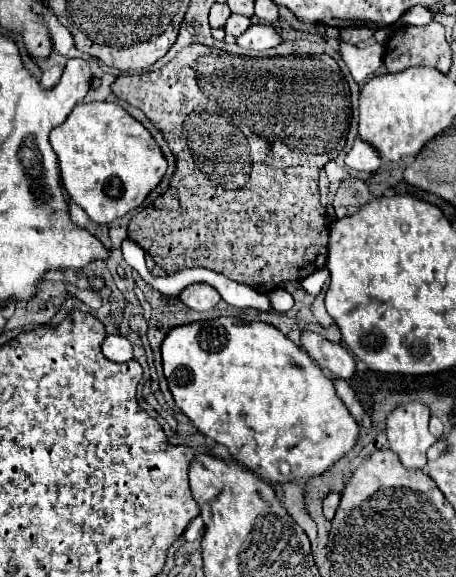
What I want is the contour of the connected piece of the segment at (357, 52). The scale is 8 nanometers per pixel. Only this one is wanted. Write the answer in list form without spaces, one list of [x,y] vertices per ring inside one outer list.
[[[341,42],[341,56],[345,64],[351,70],[351,76],[355,82],[365,82],[375,74],[375,70],[383,64],[383,46],[371,44],[371,46],[353,46],[347,42]]]

